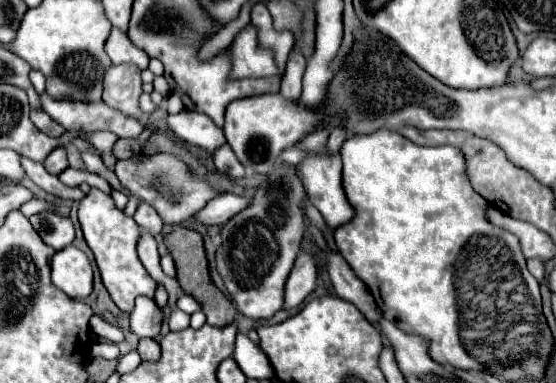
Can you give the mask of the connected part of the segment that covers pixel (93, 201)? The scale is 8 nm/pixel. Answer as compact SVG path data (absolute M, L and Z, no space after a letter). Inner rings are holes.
M91 189L79 203L79 223L83 229L85 241L95 255L95 263L99 267L103 285L109 291L113 303L123 313L131 313L135 297L145 295L145 297L153 299L157 283L151 279L151 275L147 273L147 269L141 265L139 257L137 257L135 245L137 245L141 229L133 221L133 217L119 211L109 195L105 195L99 189Z

